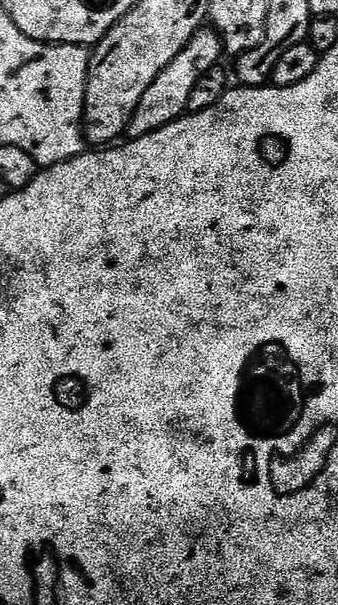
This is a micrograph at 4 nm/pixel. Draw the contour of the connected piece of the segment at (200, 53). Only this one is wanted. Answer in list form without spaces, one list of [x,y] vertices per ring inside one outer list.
[[[212,27],[198,29],[191,43],[187,43],[187,47],[183,47],[183,51],[179,51],[179,55],[175,55],[175,59],[171,59],[171,63],[167,63],[163,71],[159,71],[155,83],[151,83],[151,87],[143,91],[143,99],[139,99],[139,107],[135,107],[135,115],[129,124],[128,136],[134,138],[151,135],[167,127],[167,123],[186,116],[195,83],[199,83],[199,79],[203,79],[207,71],[218,68],[220,61],[217,60],[220,57],[223,57],[223,46],[221,36],[217,34],[216,29]]]

